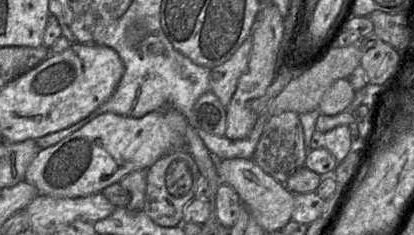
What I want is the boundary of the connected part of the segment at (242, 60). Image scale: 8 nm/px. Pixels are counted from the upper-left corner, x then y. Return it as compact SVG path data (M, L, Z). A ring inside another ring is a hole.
M250 35L229 60L211 70L210 91L217 96L225 108L236 91L240 76L247 68L251 49Z

